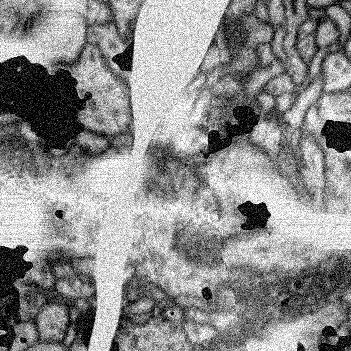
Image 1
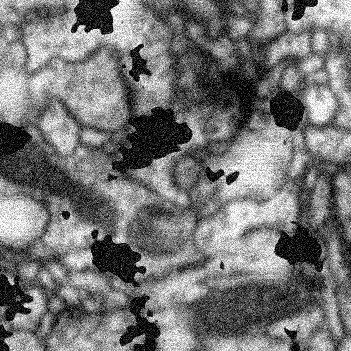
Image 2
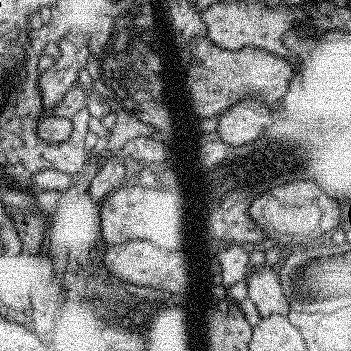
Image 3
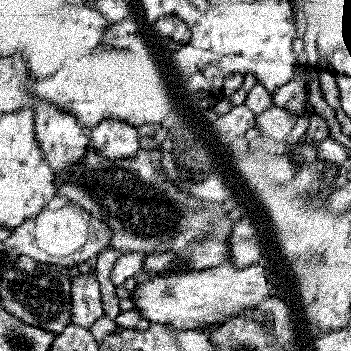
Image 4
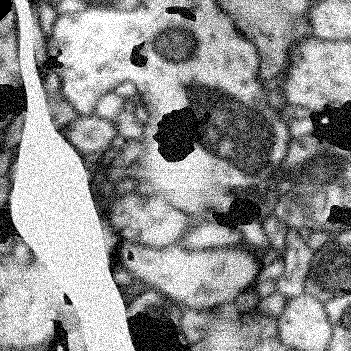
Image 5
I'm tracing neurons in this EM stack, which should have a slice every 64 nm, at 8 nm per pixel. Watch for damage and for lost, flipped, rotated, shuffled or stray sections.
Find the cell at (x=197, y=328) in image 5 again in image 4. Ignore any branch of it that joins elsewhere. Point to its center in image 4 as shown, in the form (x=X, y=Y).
(x=196, y=344)

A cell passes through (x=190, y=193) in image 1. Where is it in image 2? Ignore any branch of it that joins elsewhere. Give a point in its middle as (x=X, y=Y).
(x=186, y=173)

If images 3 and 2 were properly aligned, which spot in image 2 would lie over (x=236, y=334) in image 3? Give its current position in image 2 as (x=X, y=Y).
(x=61, y=346)

